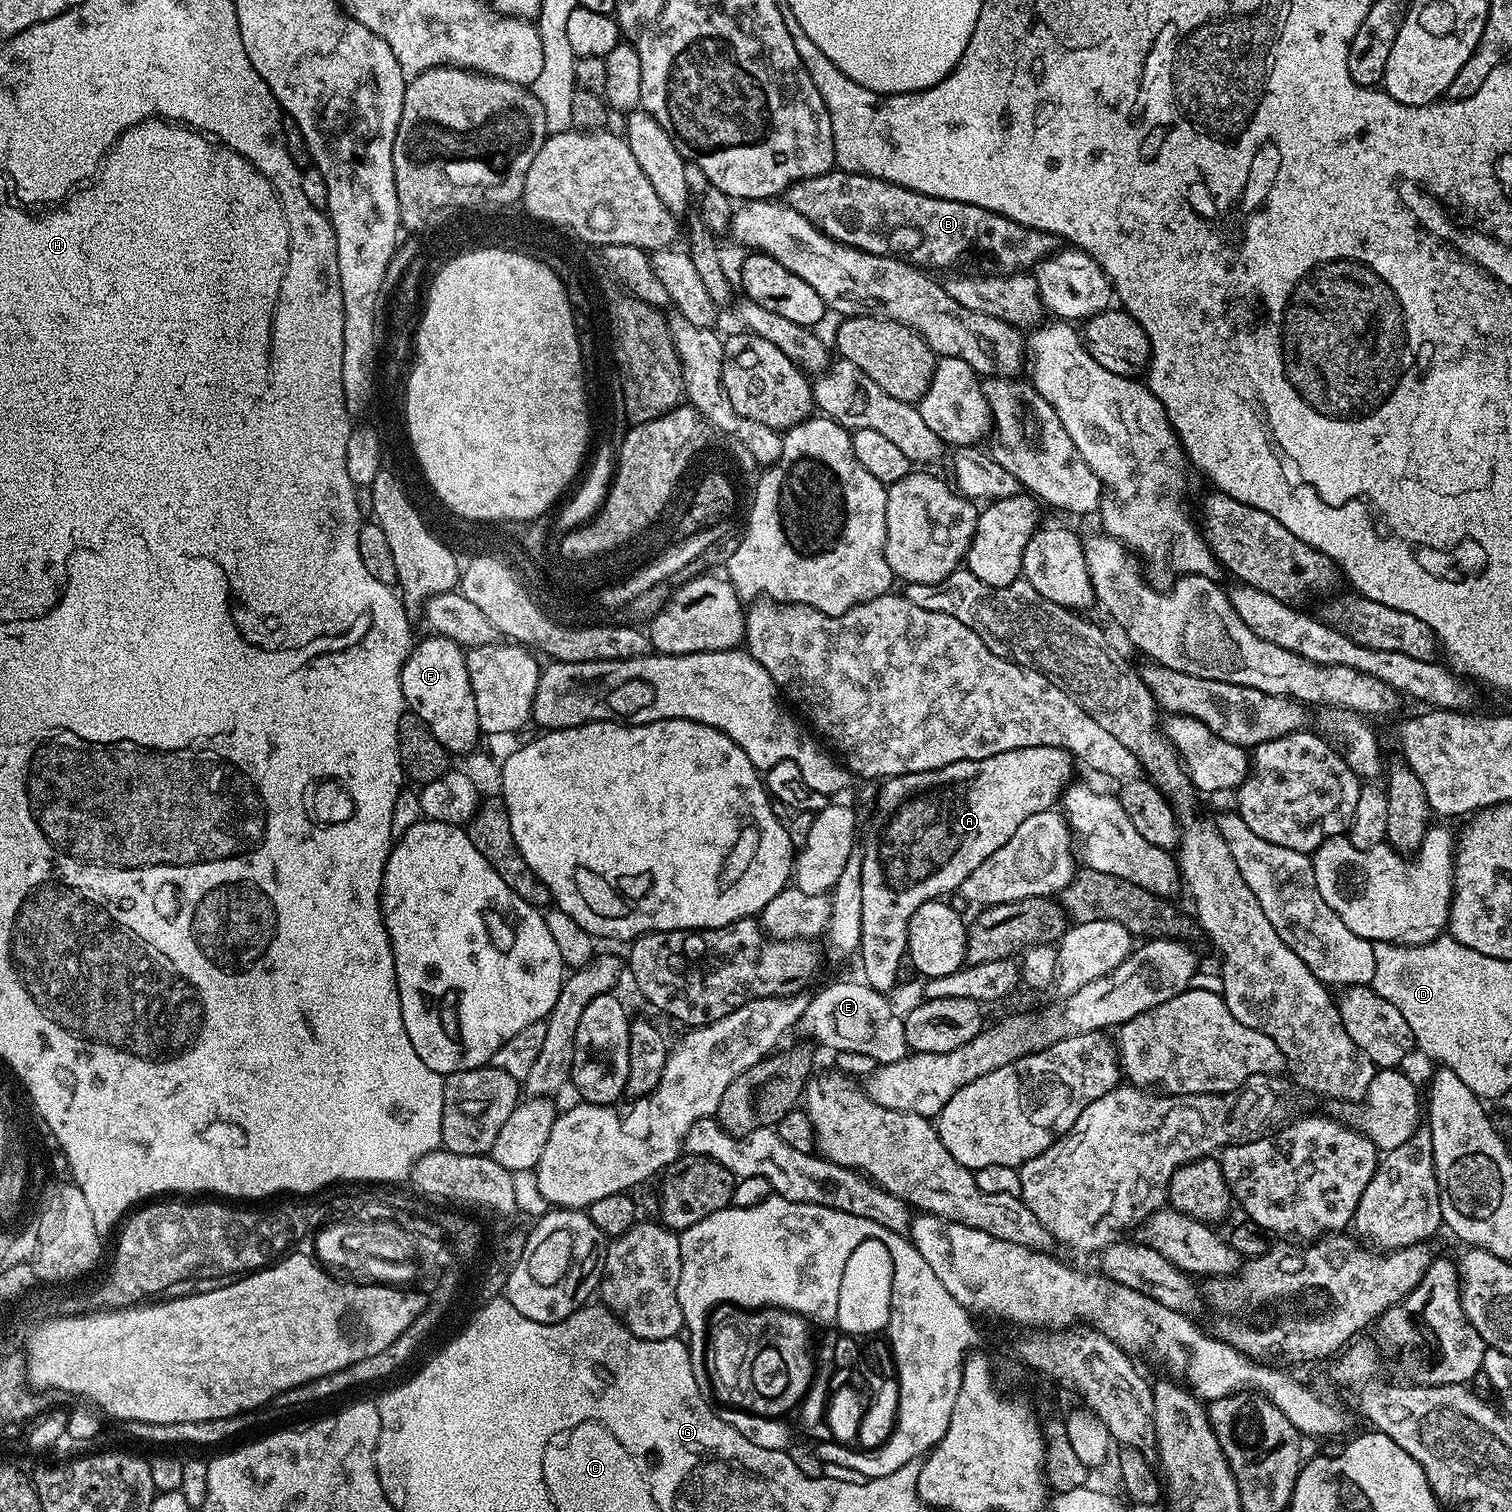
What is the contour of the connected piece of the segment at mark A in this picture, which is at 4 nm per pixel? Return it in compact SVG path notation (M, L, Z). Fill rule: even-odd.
M1026 746L1018 750L1006 750L1006 754L994 754L990 758L954 762L950 766L942 766L938 770L926 770L905 776L890 776L879 785L880 793L876 796L876 813L872 816L868 837L865 840L863 837L862 840L862 874L858 889L858 895L862 898L862 934L860 935L858 957L860 956L860 968L864 971L864 975L862 975L864 983L878 992L891 993L891 988L896 984L896 975L900 972L900 963L905 963L906 960L908 927L910 926L910 918L914 918L914 910L918 910L918 906L922 906L926 902L955 893L962 886L962 882L966 882L969 874L978 866L982 866L982 862L986 862L986 858L990 854L994 854L994 850L998 850L998 846L1006 846L1006 842L1010 842L1010 834L1014 834L1014 830L1018 830L1018 826L1022 826L1022 822L1026 822L1026 818L1039 812L1049 811L1055 805L1052 803L1055 800L1057 803L1063 797L1064 789L1073 783L1072 764L1074 765L1073 756L1061 748Z

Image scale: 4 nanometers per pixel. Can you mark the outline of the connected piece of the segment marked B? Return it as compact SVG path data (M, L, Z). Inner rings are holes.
M833 170L799 180L786 193L786 202L802 218L806 218L822 234L843 244L854 246L863 252L879 256L895 256L907 260L924 270L952 268L948 270L972 270L975 264L997 264L1001 273L1035 269L1041 260L1055 256L1061 247L1060 237L1034 230L1014 222L997 212L990 212L982 206L970 206L966 202L954 202L946 198L934 198L862 172L841 172Z

